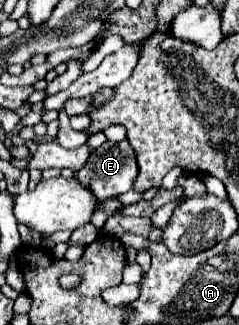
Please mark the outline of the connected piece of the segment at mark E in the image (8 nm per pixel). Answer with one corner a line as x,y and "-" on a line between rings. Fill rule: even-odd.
129,140
105,142
91,152
87,164
77,172
77,180
93,190
99,202
133,188
139,174
135,152

